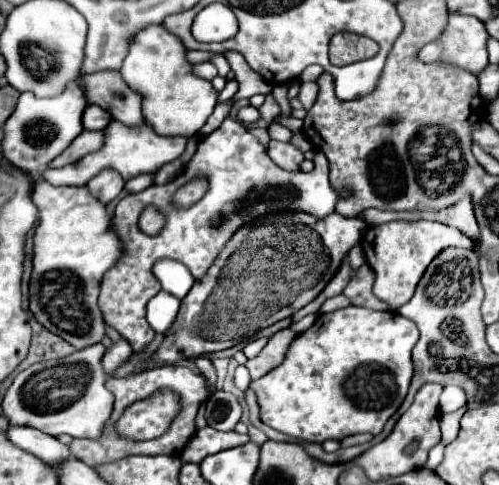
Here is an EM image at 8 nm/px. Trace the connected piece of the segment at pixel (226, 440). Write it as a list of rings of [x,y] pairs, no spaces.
[[[210,426],[196,430],[196,434],[190,438],[190,444],[184,448],[182,452],[182,460],[184,462],[196,462],[200,464],[206,456],[228,450],[228,448],[236,448],[248,442],[246,434],[238,434],[238,432],[218,432]]]

